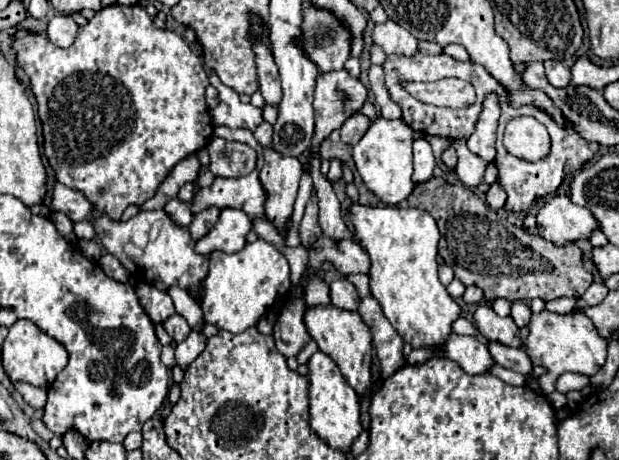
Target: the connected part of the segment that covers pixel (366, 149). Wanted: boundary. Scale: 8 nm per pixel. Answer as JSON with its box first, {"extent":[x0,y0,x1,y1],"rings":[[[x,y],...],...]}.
{"extent":[353,118,413,204],"rings":[[[377,118],[365,136],[353,146],[353,160],[355,166],[365,182],[365,186],[385,204],[399,204],[413,192],[413,162],[411,162],[411,142],[413,130],[403,120],[385,120]]]}

